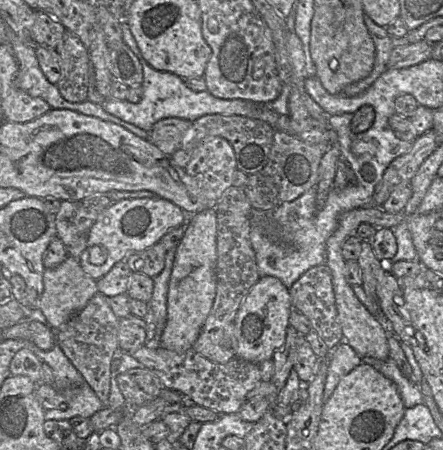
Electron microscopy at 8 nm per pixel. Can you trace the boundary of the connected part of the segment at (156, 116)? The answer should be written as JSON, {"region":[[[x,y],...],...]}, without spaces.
{"region":[[[123,24],[121,27],[124,42],[138,57],[143,68],[143,99],[139,103],[132,103],[128,100],[109,98],[103,104],[106,112],[148,132],[161,119],[177,117],[195,121],[208,114],[240,115],[259,119],[269,123],[275,129],[275,124],[280,115],[268,105],[257,104],[250,100],[221,99],[212,95],[208,90],[195,92],[186,85],[185,80],[180,76],[171,72],[156,70],[143,57],[128,24]]]}

